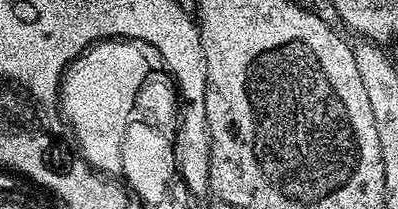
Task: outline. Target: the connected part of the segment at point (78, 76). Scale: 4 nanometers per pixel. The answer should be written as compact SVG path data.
M105 45L89 52L69 68L68 77L60 83L60 114L70 125L83 154L93 170L112 175L118 157L118 135L128 111L129 101L144 75L140 52L129 45Z

